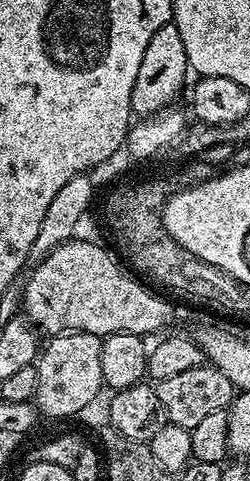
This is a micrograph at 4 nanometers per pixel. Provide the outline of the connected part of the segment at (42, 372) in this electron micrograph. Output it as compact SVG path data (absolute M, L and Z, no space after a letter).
M61 332L42 345L37 357L37 390L34 403L47 416L75 416L95 400L99 388L104 387L101 374L101 346L103 340L88 332Z

